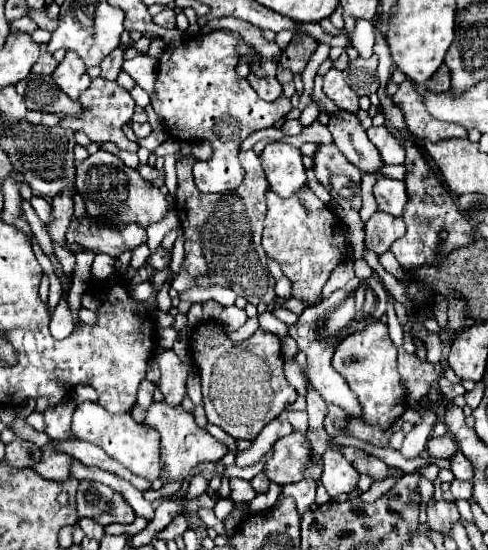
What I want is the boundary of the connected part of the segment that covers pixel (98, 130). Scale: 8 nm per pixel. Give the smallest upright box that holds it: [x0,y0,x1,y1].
[60,78,138,152]

